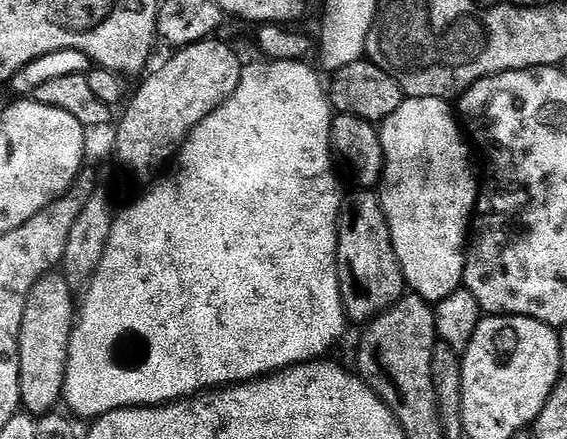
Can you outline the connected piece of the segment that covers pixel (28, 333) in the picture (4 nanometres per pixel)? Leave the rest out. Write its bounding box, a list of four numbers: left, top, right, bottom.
[19,273,77,415]

